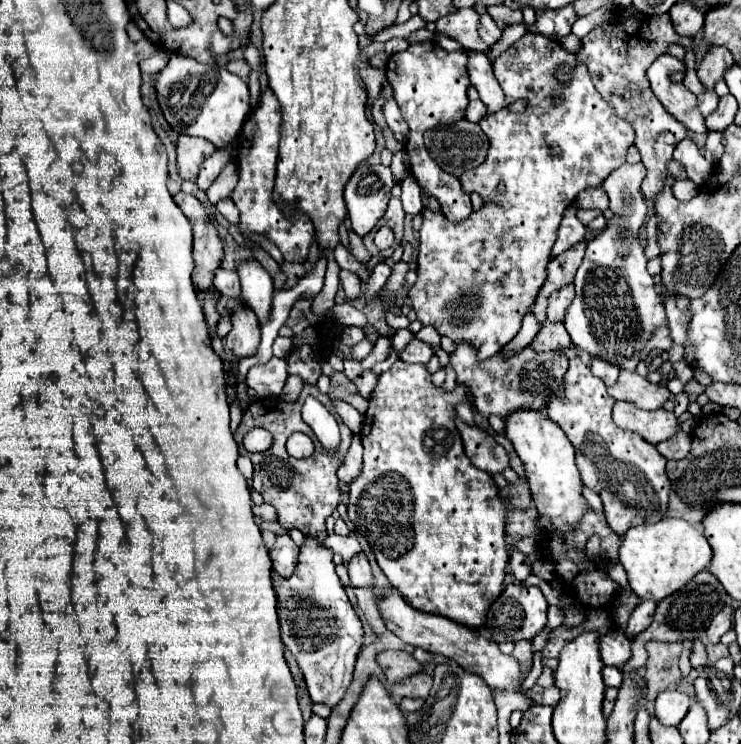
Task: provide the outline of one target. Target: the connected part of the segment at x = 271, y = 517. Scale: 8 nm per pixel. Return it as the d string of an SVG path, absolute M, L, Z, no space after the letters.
M268 503L253 505L253 513L256 517L262 519L263 521L274 522L278 519L274 507Z

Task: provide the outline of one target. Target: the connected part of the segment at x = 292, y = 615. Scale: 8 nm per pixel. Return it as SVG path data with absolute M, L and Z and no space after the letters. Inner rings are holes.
M307 537L299 551L297 571L287 579L287 587L279 587L277 613L281 639L303 671L311 701L335 707L351 685L355 659L363 645L363 627L335 573L331 549L325 549L321 543ZM325 647L327 651L321 651Z

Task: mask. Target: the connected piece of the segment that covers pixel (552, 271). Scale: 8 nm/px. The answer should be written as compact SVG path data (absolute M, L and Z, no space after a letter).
M579 241L579 243L573 245L571 249L567 249L565 253L557 255L555 259L549 261L549 265L547 265L547 279L545 279L541 291L539 291L537 299L535 299L535 305L533 305L533 313L537 315L539 325L545 321L547 297L549 297L555 289L559 289L559 287L563 287L563 285L567 285L567 283L573 281L575 271L577 271L577 267L579 267L581 259L583 259L585 247L587 247L587 243L585 243L585 241Z

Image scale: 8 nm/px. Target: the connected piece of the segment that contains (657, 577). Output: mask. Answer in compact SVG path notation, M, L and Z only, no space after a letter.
M661 519L655 525L629 529L619 547L619 561L627 571L629 587L639 599L661 601L679 591L711 563L711 545L699 527L683 519Z

